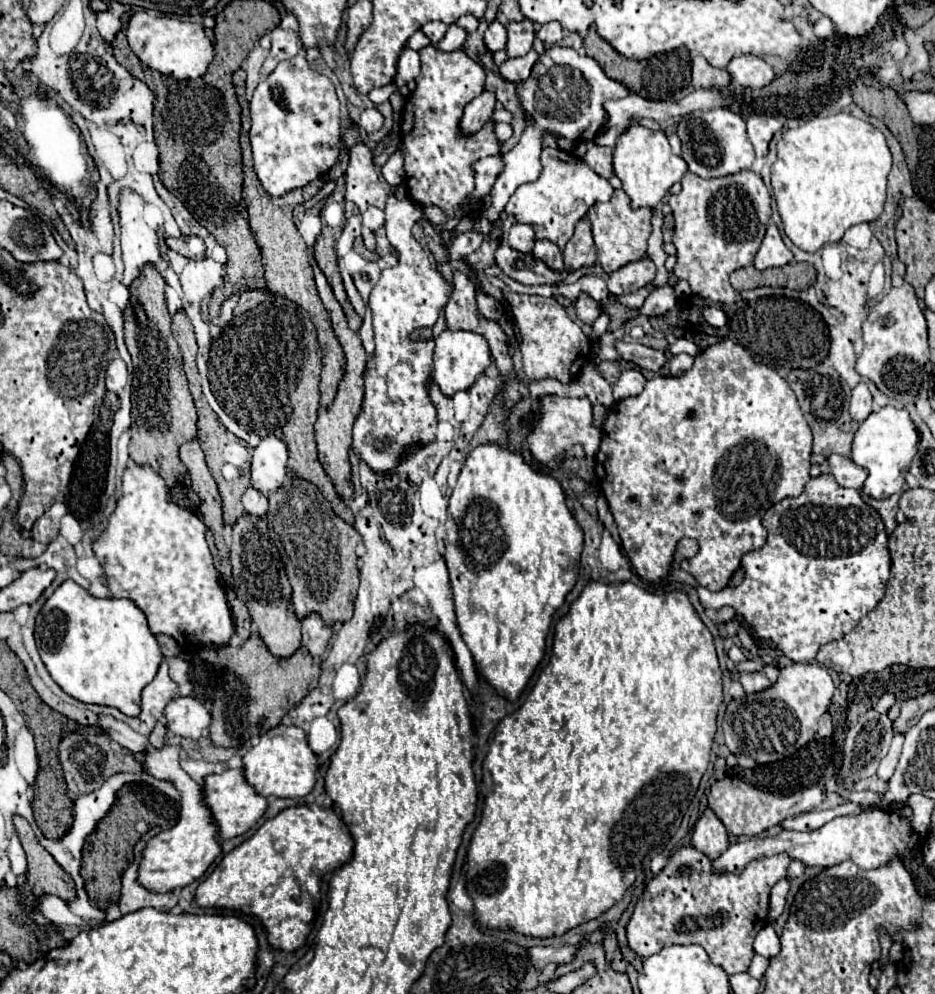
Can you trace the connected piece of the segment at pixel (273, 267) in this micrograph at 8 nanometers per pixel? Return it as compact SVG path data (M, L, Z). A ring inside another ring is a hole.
M237 68L233 72L233 84L235 84L235 92L237 92L237 100L241 104L241 154L243 154L243 198L247 202L247 212L249 212L249 224L251 224L251 232L257 240L257 246L261 250L261 264L265 270L265 282L267 288L277 294L277 296L285 296L289 300L293 300L295 304L299 304L301 308L305 308L317 328L317 338L319 338L319 346L323 352L323 370L321 370L321 406L329 406L335 398L339 380L343 378L345 372L345 356L341 350L339 340L333 334L331 328L331 320L327 310L323 308L319 296L317 296L317 288L315 288L315 280L313 280L313 270L309 264L309 252L307 252L307 244L303 240L303 236L299 234L297 226L293 224L291 218L291 210L304 200L313 197L318 190L323 187L325 180L318 177L306 187L303 188L303 196L301 190L291 190L283 196L271 196L263 190L263 186L257 180L257 174L253 170L253 158L251 158L251 144L249 144L249 104L245 100L245 72L243 68Z

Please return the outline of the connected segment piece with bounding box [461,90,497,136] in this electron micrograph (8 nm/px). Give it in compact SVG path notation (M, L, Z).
M483 92L477 98L473 98L473 102L469 102L469 106L465 106L465 114L461 116L461 134L469 136L475 134L477 130L481 130L481 126L485 126L485 122L489 120L493 108L495 108L495 94L491 92Z

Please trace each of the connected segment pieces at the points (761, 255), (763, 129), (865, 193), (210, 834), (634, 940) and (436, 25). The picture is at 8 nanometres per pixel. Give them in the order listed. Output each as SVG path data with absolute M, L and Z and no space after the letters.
M771 222L767 226L767 234L765 234L757 254L755 254L753 266L757 270L767 270L767 268L773 268L773 266L785 266L791 260L793 260L793 252L783 244L777 226Z
M753 114L747 118L747 138L755 148L757 158L765 158L767 146L777 130L781 130L783 122L775 116L767 114Z
M847 112L831 116L813 116L793 130L785 130L777 142L777 160L771 166L773 196L777 202L783 230L805 252L817 252L825 244L839 242L847 228L873 222L881 216L885 204L887 174L891 170L891 152L885 136L865 120Z
M165 746L161 750L149 748L143 754L145 770L149 770L155 778L169 780L175 784L175 788L181 792L181 818L173 828L161 830L157 836L149 838L147 846L143 848L143 856L139 862L137 870L137 882L145 886L151 892L163 894L163 892L173 892L177 888L189 886L193 880L199 880L211 862L221 854L221 842L217 838L217 826L211 818L211 812L207 810L203 802L203 792L201 786L191 780L183 768L179 766L179 746Z
M693 846L679 848L669 858L669 862L661 870L661 874L647 882L641 898L637 900L633 916L631 916L631 920L629 920L627 928L625 928L629 948L637 956L647 958L647 956L657 954L665 946L699 944L699 946L703 946L707 950L711 962L715 966L721 966L729 976L745 972L749 968L751 956L755 954L753 952L753 940L755 940L757 932L763 926L767 926L769 892L771 892L775 882L779 882L781 878L787 878L789 862L791 862L789 854L777 854L777 856L771 856L771 858L753 860L743 870L743 874L711 874L711 860L705 854L701 854Z
M429 22L429 24L425 24L421 30L425 32L425 36L427 36L433 44L437 44L437 42L443 38L447 26L445 26L443 22Z

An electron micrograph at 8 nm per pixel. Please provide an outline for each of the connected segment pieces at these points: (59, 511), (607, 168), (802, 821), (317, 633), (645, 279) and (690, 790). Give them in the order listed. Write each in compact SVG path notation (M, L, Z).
M55 502L33 526L33 540L49 544L53 542L53 538L57 538L59 534L59 520L61 516L67 512L67 506L61 502Z
M591 146L583 156L583 162L589 164L599 176L613 176L613 148L611 146Z
M843 804L843 806L837 806L837 808L831 808L831 810L823 810L823 812L805 812L805 814L799 814L795 818L785 818L785 822L781 822L779 826L785 828L785 830L815 830L819 826L823 826L827 820L835 818L835 816L843 816L843 814L859 814L863 806L859 804Z
M307 614L301 620L301 632L303 632L303 646L313 656L321 656L331 636L331 626L327 626L319 614Z
M643 258L639 262L625 264L617 272L607 278L607 288L611 294L627 294L637 292L639 288L647 286L655 278L655 264L651 258Z
M589 582L581 596L571 604L567 616L563 616L557 626L555 626L555 640L553 640L553 656L549 660L549 664L543 668L541 676L539 676L539 682L535 684L535 688L531 690L531 694L527 696L525 704L515 710L513 714L507 714L495 728L493 732L493 738L489 742L489 752L487 752L487 758L485 758L485 764L483 764L483 782L485 782L485 802L483 802L483 812L481 812L481 822L479 826L475 828L473 836L471 836L471 842L469 842L469 848L467 848L467 866L469 870L465 872L465 888L467 888L467 894L469 898L473 900L473 906L475 906L475 916L477 916L477 922L479 926L485 926L485 928L511 928L523 936L533 936L533 938L549 938L549 936L563 936L567 930L583 924L583 922L589 922L593 918L599 918L601 914L605 914L613 904L617 904L623 894L627 892L627 888L635 882L635 878L647 868L647 864L651 862L651 858L659 852L663 852L663 848L667 846L667 842L671 840L671 836L677 832L679 824L681 824L681 818L687 810L687 806L691 804L695 792L697 792L697 786L699 786L699 780L703 776L703 772L707 770L707 764L709 764L709 756L711 756L711 746L713 746L713 736L715 736L715 730L717 730L717 724L715 724L715 718L717 718L717 708L721 704L721 694L723 694L723 684L721 684L721 670L719 670L719 662L717 662L717 654L715 654L715 644L713 644L713 636L711 632L705 628L705 624L701 622L701 618L695 614L691 602L689 602L689 596L685 592L669 592L669 594L663 594L663 596L657 596L657 594L651 594L651 592L645 592L641 590L639 586L631 584L631 582L623 582L619 586L607 586L607 584L601 584L601 582Z

